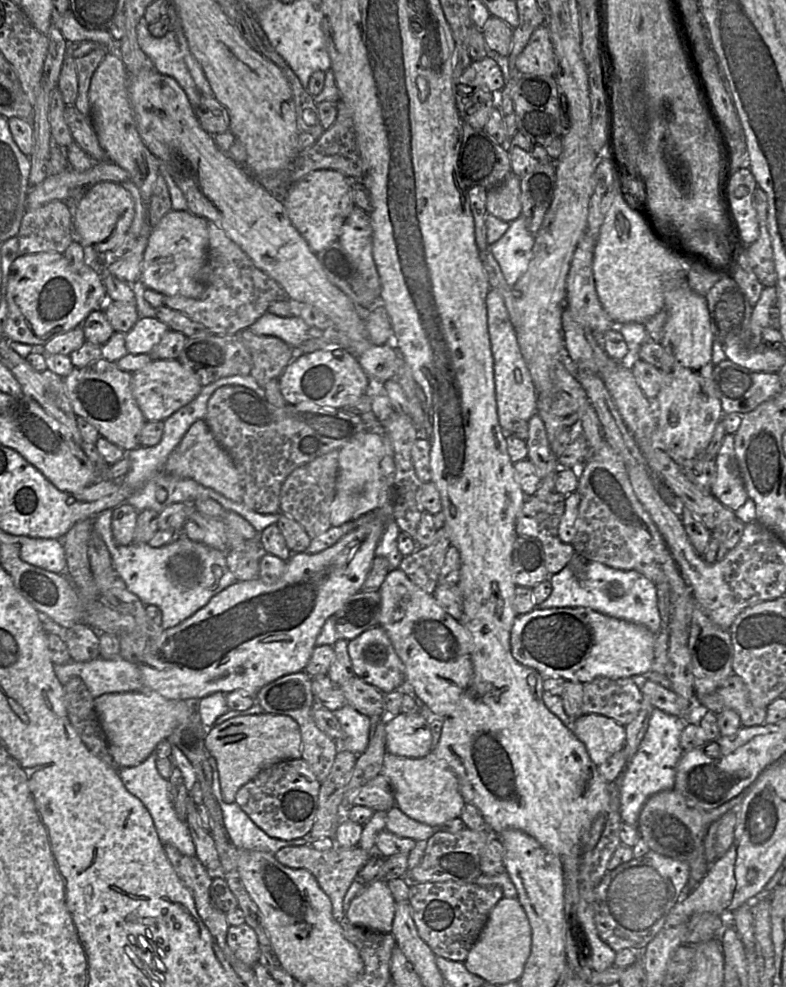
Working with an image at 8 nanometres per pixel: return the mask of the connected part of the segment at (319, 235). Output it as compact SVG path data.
M332 169L312 171L291 184L282 203L289 220L315 254L338 240L343 224L355 206L351 179Z

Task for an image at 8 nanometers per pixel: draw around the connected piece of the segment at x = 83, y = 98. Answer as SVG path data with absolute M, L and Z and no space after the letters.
M105 48L96 49L75 60L78 75L78 96L75 107L80 113L88 117L91 113L89 91L92 77L107 53L108 51Z

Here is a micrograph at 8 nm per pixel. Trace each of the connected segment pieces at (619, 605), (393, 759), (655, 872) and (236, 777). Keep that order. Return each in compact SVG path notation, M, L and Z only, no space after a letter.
M587 562L586 578L578 579L570 566L550 576L552 592L538 608L587 607L611 617L645 626L654 634L661 630L656 585L636 570L621 570L605 564Z
M433 751L423 758L405 758L405 757L399 757L399 756L394 755L394 754L386 752L384 755L384 758L383 758L382 775L384 775L388 779L388 781L392 787L393 795L394 795L395 802L396 802L395 805L404 814L406 814L410 818L417 820L421 823L427 824L429 826L432 826L432 827L439 829L447 821L454 819L454 818L458 818L462 812L464 805L466 804L464 801L464 798L462 797L462 795L460 793L459 781L458 781L456 774L445 764L445 762L443 762L439 758L435 757Z
M649 850L644 856L633 858L607 871L595 887L594 920L599 936L616 952L624 948L644 950L664 927L667 916L677 903L689 878L689 865Z
M261 713L237 716L208 729L205 746L215 758L219 772L222 798L225 803L235 803L236 794L263 769L281 761L300 759L302 739L299 725L285 715Z

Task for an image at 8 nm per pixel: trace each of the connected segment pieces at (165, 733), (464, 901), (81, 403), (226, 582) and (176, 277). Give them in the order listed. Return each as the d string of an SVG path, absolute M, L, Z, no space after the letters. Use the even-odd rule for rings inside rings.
M149 689L107 693L96 698L94 706L117 768L144 762L161 741L167 740L177 726L196 713L195 703L166 699Z
M455 881L410 883L408 902L420 937L436 956L464 962L493 907L503 897L500 886Z
M103 358L82 368L73 367L71 373L64 378L66 395L77 417L81 417L93 425L100 437L108 440L125 451L125 454L140 446L139 435L146 423L131 391L131 373L120 370L115 363Z
M113 509L103 510L94 520L94 531L105 542L112 559L115 572L123 579L128 590L136 594L147 605L156 605L162 612L161 629L172 628L203 608L218 593L236 582L227 566L227 553L192 541L182 534L172 543L162 547L151 547L148 543L119 545L113 538L111 517Z
M170 210L148 234L140 281L146 288L164 296L199 298L205 289L204 267L207 261L208 223L190 211Z

